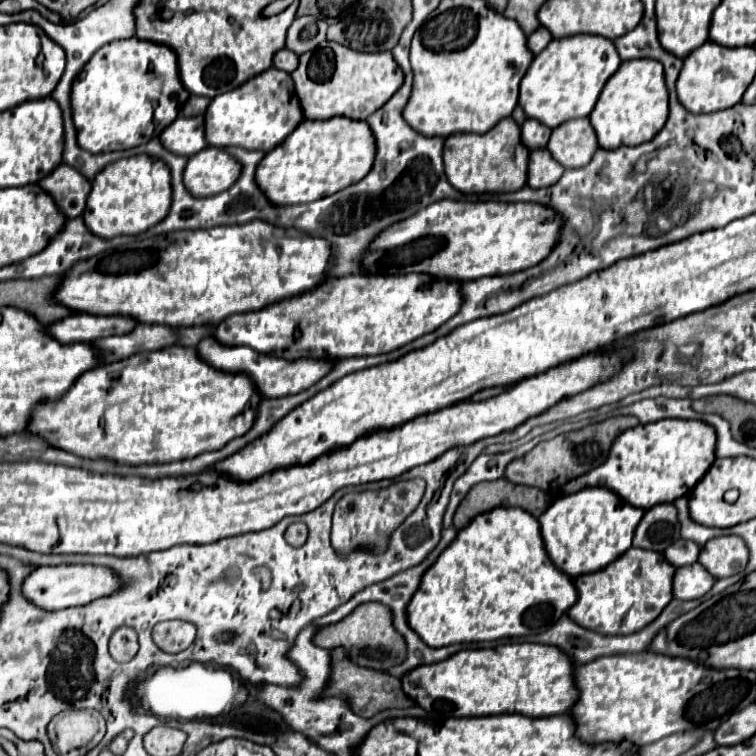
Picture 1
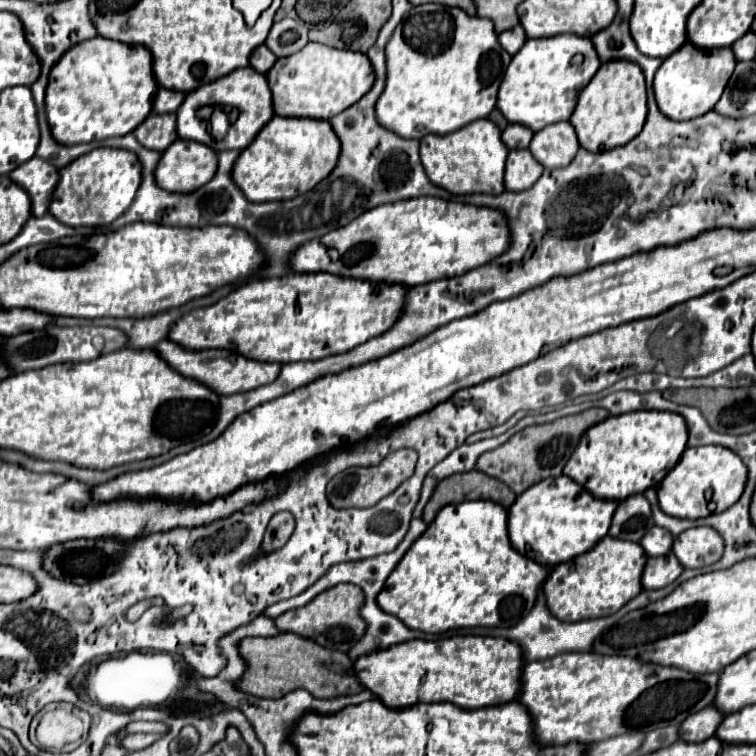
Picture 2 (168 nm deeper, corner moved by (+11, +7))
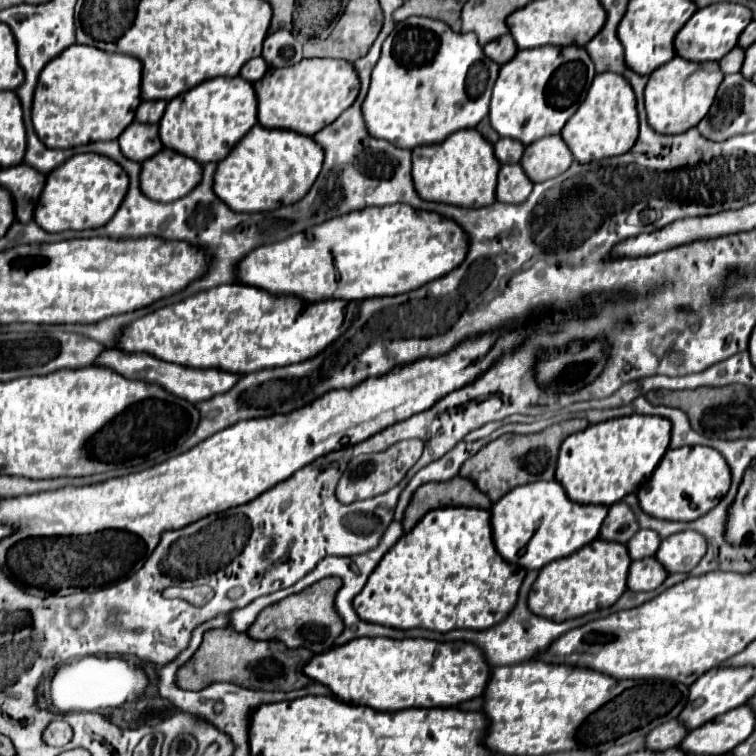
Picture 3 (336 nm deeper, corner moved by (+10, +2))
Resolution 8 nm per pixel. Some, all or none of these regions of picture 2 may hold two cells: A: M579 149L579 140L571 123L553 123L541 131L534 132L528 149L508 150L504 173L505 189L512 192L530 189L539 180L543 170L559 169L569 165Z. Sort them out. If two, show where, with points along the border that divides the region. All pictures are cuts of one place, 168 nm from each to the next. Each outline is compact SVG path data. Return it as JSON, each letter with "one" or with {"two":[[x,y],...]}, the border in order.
{"A":{"two":[[528,149],[532,157],[544,169]]}}

